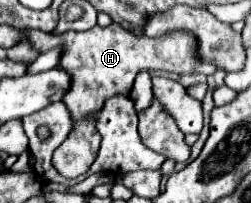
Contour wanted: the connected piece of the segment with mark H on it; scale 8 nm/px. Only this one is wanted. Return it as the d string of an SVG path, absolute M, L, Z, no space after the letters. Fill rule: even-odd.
M111 23L109 27L93 27L87 31L65 31L61 35L55 33L43 33L43 31L31 31L31 45L39 49L39 53L47 53L49 49L63 47L63 53L59 57L61 69L67 69L71 73L71 89L63 95L63 101L67 103L67 109L73 119L73 129L53 153L53 167L67 179L83 175L89 165L93 163L101 137L95 129L93 115L103 109L105 101L121 91L129 91L133 87L133 81L137 73L147 71L171 71L177 75L183 73L203 73L211 75L217 71L215 65L199 63L197 61L197 41L193 35L175 31L159 39L151 37L135 37L127 29L123 29L119 23Z

